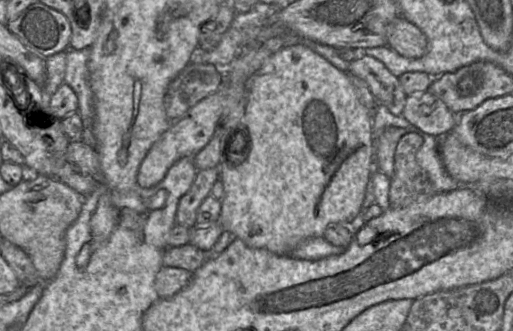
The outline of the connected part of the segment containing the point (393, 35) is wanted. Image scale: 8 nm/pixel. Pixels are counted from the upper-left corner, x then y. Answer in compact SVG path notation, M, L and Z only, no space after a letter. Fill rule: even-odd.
M402 16L387 26L386 38L387 46L406 58L421 58L427 51L426 36Z

